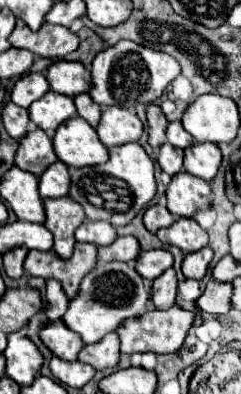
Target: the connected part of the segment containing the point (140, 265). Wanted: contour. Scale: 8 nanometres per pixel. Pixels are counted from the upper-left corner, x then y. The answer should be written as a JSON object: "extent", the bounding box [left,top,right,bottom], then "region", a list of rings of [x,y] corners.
{"extent":[135,249,173,279],"region":[[[151,249],[151,251],[141,251],[139,257],[135,259],[135,269],[141,277],[145,279],[155,279],[159,277],[165,269],[173,265],[173,255],[167,249]]]}

